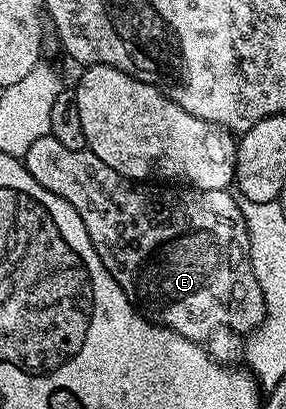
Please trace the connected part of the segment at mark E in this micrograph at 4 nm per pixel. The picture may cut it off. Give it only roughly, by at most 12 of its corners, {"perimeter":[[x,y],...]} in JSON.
{"perimeter":[[51,136],[74,208],[143,317],[202,343],[266,318],[239,198],[120,175]]}

